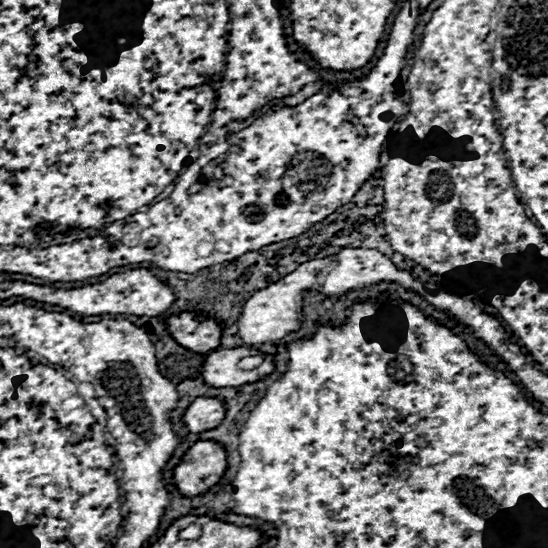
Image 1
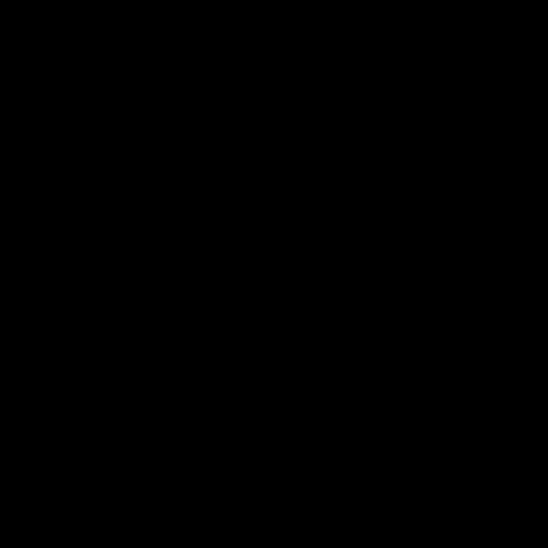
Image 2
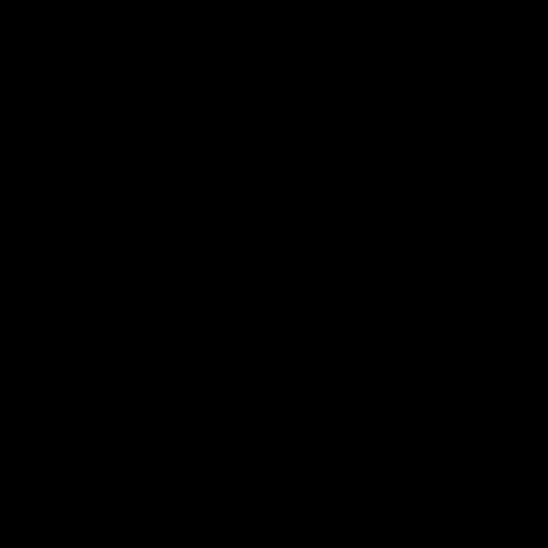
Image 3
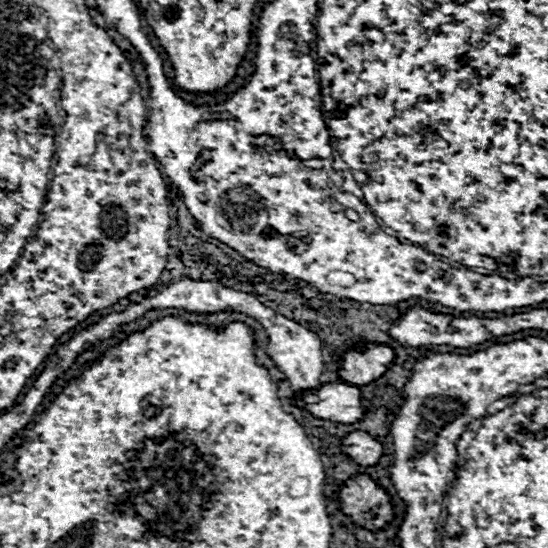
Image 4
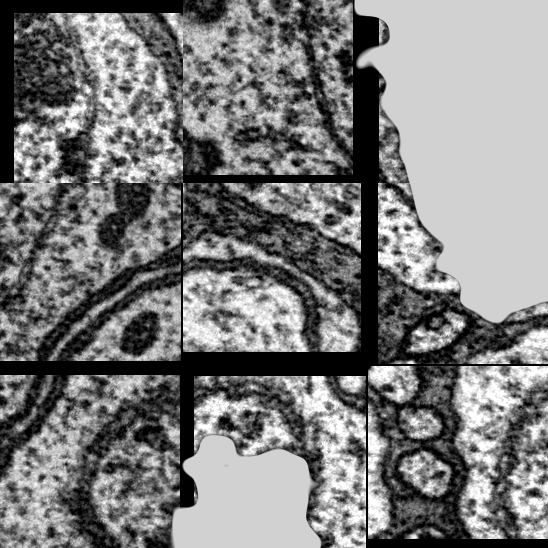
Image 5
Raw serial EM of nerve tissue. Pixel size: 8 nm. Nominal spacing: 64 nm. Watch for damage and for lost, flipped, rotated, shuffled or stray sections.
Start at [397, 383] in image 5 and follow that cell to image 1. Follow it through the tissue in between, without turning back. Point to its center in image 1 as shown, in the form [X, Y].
[221, 369]

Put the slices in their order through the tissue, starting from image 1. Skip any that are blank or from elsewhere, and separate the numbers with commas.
1, 4, 5

